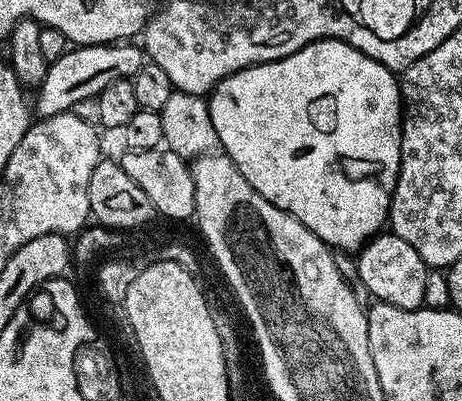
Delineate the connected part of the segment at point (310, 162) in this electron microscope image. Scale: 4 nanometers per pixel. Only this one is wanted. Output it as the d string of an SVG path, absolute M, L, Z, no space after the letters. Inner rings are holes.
M316 40L307 46L303 46L295 54L284 56L278 60L272 60L266 64L256 64L250 68L239 70L227 78L223 78L208 93L207 101L211 120L214 122L218 142L224 155L235 162L239 174L251 182L251 186L267 202L279 206L287 214L291 214L307 230L311 230L330 249L342 248L350 254L356 253L366 242L373 239L386 227L389 219L389 207L393 201L393 191L397 185L397 175L401 169L401 117L403 105L401 103L401 90L399 80L390 69L385 68L377 60L372 60L367 54L363 54L355 46L345 43L343 40Z

